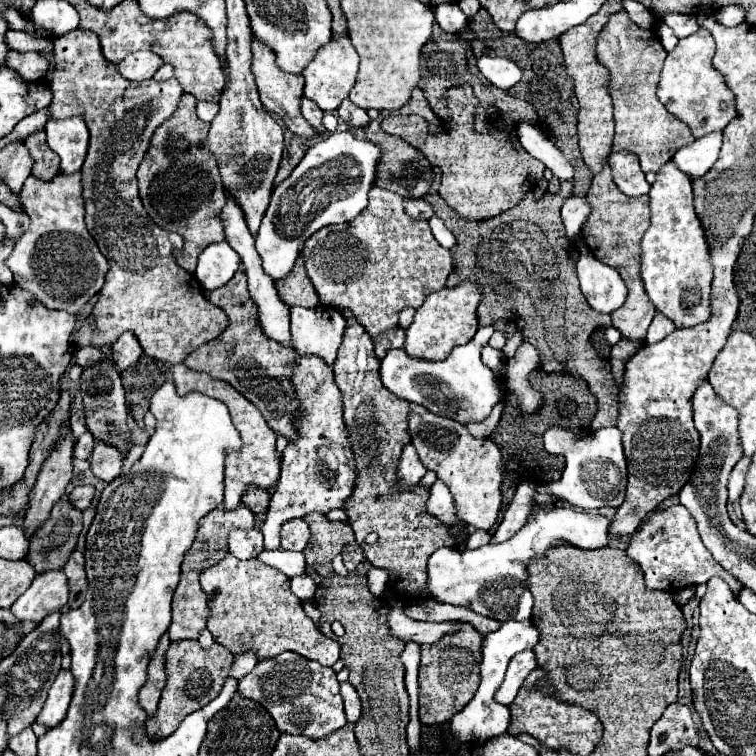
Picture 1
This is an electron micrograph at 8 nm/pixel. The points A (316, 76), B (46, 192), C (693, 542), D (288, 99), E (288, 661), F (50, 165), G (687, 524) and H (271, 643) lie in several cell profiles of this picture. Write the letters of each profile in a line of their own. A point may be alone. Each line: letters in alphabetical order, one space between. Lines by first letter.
A
B
C G
D
E
F
H

